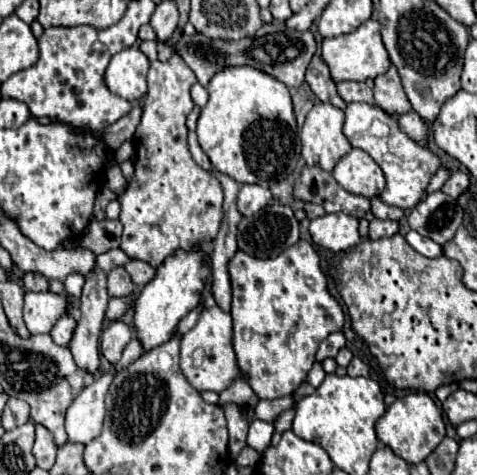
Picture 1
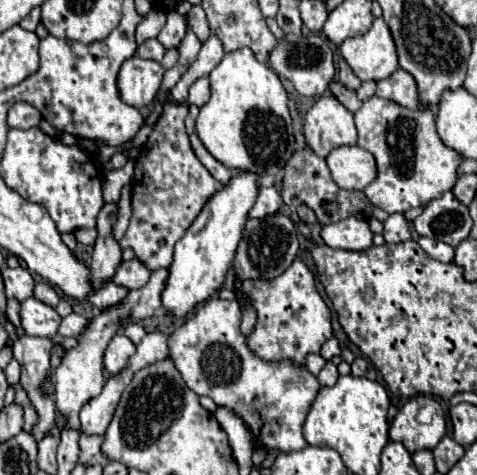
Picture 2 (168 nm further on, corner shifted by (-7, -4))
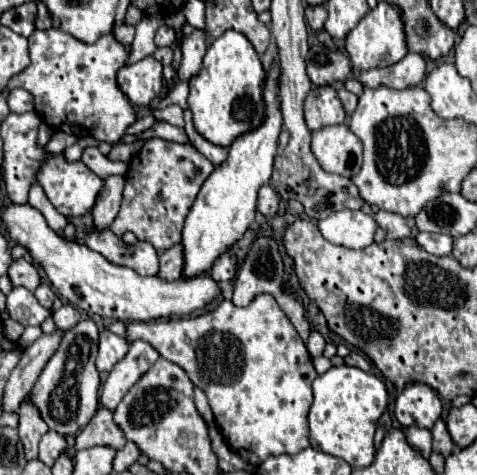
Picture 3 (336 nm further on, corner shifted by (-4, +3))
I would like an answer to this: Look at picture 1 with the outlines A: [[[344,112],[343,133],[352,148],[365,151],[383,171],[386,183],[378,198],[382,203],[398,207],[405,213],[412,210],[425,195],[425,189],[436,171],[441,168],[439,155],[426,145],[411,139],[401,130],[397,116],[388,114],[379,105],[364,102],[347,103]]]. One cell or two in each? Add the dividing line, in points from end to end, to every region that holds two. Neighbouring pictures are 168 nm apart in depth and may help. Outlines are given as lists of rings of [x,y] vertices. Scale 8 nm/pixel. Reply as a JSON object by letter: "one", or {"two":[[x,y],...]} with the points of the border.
{"A":"one"}

